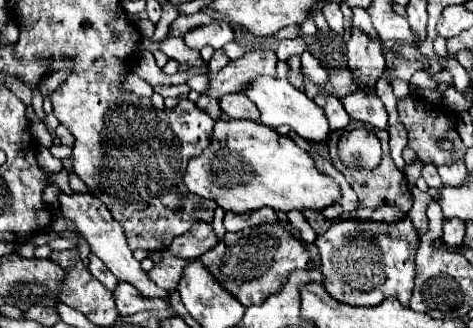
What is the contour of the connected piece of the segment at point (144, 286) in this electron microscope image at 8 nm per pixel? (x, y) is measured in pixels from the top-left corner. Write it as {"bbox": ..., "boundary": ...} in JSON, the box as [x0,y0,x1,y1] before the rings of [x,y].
{"bbox":[59,194,167,300],"boundary":[[[61,194],[59,196],[59,202],[61,202],[61,212],[65,218],[69,218],[71,222],[75,222],[77,230],[87,238],[89,246],[91,246],[91,252],[95,252],[103,262],[105,266],[121,280],[121,282],[129,282],[133,284],[141,296],[145,298],[161,298],[161,300],[167,300],[167,290],[157,286],[149,274],[141,268],[141,264],[133,258],[133,252],[131,248],[127,246],[127,240],[125,240],[125,234],[123,234],[123,228],[119,226],[119,222],[109,214],[107,206],[97,198],[97,196],[91,196],[91,194]]]}

